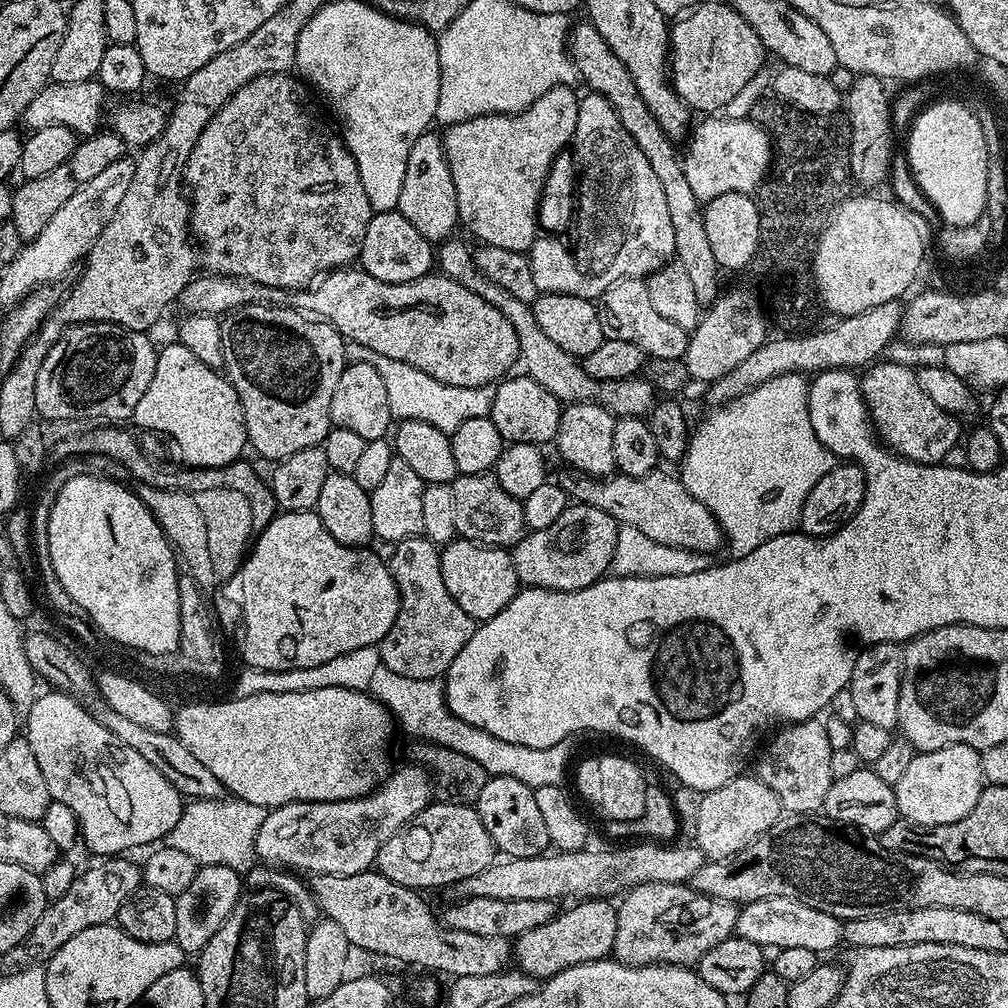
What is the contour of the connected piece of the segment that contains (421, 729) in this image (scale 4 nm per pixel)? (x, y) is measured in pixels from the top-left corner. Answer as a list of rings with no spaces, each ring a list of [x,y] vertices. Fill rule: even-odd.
[[[382,666],[374,670],[367,691],[392,713],[395,723],[399,727],[401,724],[410,735],[420,736],[416,738],[430,744],[441,744],[444,748],[458,750],[458,754],[466,754],[466,758],[474,758],[474,762],[478,762],[478,766],[482,766],[482,770],[486,770],[489,776],[518,778],[518,782],[534,790],[565,783],[568,759],[572,756],[568,740],[549,748],[514,746],[514,742],[502,742],[502,738],[494,738],[494,734],[486,734],[486,730],[478,730],[478,726],[470,726],[455,716],[446,702],[444,685],[440,680],[402,678],[402,674],[394,674],[394,670]]]

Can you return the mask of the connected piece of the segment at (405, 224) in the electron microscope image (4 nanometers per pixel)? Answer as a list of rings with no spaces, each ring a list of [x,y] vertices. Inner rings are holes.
[[[390,210],[373,213],[359,258],[362,269],[372,277],[391,284],[414,281],[431,273],[435,258],[431,241],[423,238],[400,212]]]

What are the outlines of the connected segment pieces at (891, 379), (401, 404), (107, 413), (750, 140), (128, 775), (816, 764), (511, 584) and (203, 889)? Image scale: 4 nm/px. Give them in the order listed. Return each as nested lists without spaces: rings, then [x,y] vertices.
[[[876,362],[863,373],[860,389],[872,418],[877,437],[898,456],[905,456],[916,464],[938,464],[946,453],[962,440],[961,421],[944,412],[932,401],[926,390],[918,386],[916,368],[904,364]]]
[[[351,342],[345,343],[344,355],[353,364],[366,362],[366,366],[374,366],[378,370],[386,386],[386,398],[390,398],[390,410],[397,421],[430,422],[430,426],[438,426],[438,430],[450,434],[458,430],[458,426],[462,426],[462,422],[467,422],[469,418],[482,418],[492,411],[496,390],[491,384],[477,388],[443,384],[438,382],[438,378],[430,378],[430,374],[422,374],[422,370],[406,362],[397,362],[395,358],[385,358],[383,354],[374,354],[370,346]]]
[[[76,324],[54,342],[42,370],[38,370],[38,386],[34,386],[36,415],[45,421],[52,420],[92,420],[88,422],[131,421],[150,378],[154,378],[157,345],[152,345],[151,335],[132,332],[121,324]]]
[[[704,118],[700,125],[697,123],[687,137],[688,149],[682,152],[682,163],[686,182],[690,182],[690,190],[702,202],[718,198],[731,192],[755,193],[762,181],[769,175],[774,163],[774,145],[766,129],[755,124],[751,118],[747,120],[729,120],[727,118]]]
[[[44,691],[37,695],[34,706],[30,706],[30,710],[26,714],[26,720],[28,720],[26,739],[30,742],[30,748],[34,750],[34,758],[38,758],[38,766],[42,769],[42,778],[46,778],[46,786],[50,790],[53,801],[65,803],[75,814],[79,824],[79,835],[82,837],[83,843],[104,844],[108,854],[124,854],[127,853],[124,852],[127,848],[140,848],[143,844],[152,846],[163,841],[168,832],[174,830],[174,822],[178,822],[178,818],[183,814],[185,801],[178,789],[168,782],[166,778],[162,778],[162,774],[158,774],[158,770],[154,770],[154,766],[150,766],[150,762],[146,762],[146,758],[142,758],[142,754],[130,750],[130,746],[126,746],[126,742],[114,738],[114,734],[110,734],[110,730],[106,730],[106,726],[98,726],[98,722],[92,717],[91,711],[87,707],[83,708],[80,705],[83,703],[77,697],[70,696],[67,692]]]
[[[820,718],[797,720],[781,727],[772,738],[768,745],[767,743],[763,745],[764,753],[763,748],[759,753],[761,756],[754,769],[755,775],[766,786],[770,786],[770,790],[774,790],[785,813],[819,813],[823,809],[826,793],[829,792],[833,781],[830,774],[830,758],[833,750],[830,738],[826,738],[824,720]]]
[[[452,540],[443,545],[440,554],[442,566],[442,582],[446,582],[446,590],[450,590],[450,598],[470,614],[470,618],[483,622],[494,618],[498,610],[502,610],[516,597],[521,587],[520,579],[514,574],[512,553],[506,548],[492,548],[488,544],[476,544],[472,540]]]
[[[209,864],[197,867],[194,882],[186,886],[186,890],[176,897],[178,910],[178,930],[175,944],[185,954],[198,954],[218,934],[220,927],[230,918],[234,906],[242,895],[241,873],[230,870],[230,866],[210,866]]]

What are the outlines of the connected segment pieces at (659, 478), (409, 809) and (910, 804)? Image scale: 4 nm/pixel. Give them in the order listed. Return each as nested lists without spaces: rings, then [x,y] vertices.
[[[564,470],[558,477],[561,490],[577,504],[589,504],[598,510],[606,510],[621,526],[634,526],[634,530],[642,530],[646,538],[658,542],[662,546],[681,548],[683,552],[702,552],[713,554],[722,548],[720,524],[686,490],[679,475],[657,470],[645,476],[622,476],[613,474],[603,478],[587,476],[585,472]]]
[[[415,767],[393,771],[369,796],[338,802],[290,802],[271,809],[258,830],[257,857],[265,865],[312,876],[369,871],[384,843],[433,803],[434,781],[423,767]]]
[[[965,744],[916,752],[894,787],[897,813],[911,824],[946,826],[946,822],[958,822],[958,818],[966,818],[974,810],[974,802],[978,802],[986,787],[980,752]]]

